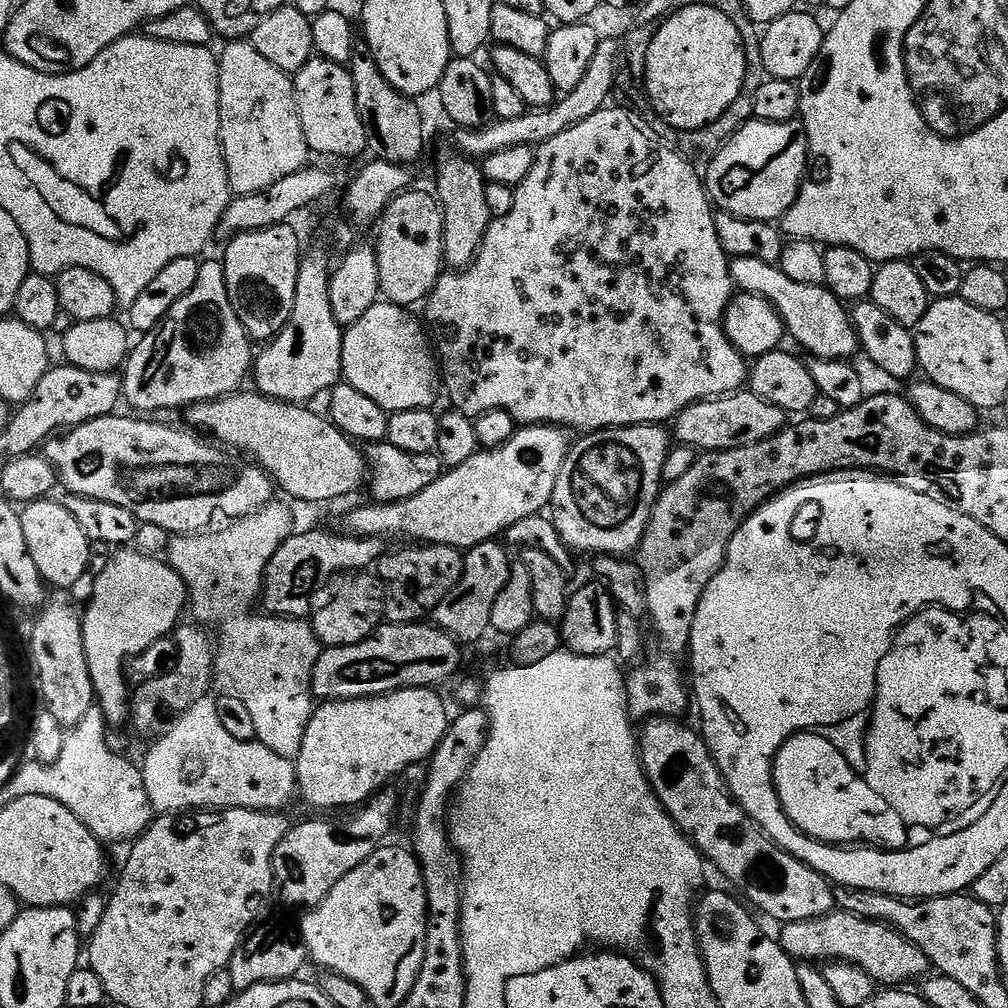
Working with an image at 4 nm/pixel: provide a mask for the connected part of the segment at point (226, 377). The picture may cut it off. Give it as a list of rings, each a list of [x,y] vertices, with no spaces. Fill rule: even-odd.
[[[205,259],[194,290],[186,298],[178,298],[170,306],[170,314],[137,340],[122,368],[122,396],[140,414],[156,414],[152,412],[163,408],[184,410],[203,400],[231,396],[254,368],[254,341],[230,302],[224,265],[219,259]]]

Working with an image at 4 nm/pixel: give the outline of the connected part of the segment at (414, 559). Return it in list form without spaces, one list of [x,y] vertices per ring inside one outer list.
[[[424,542],[421,548],[381,555],[378,560],[380,583],[384,585],[384,611],[389,617],[412,622],[423,612],[431,613],[456,588],[464,573],[465,553],[451,544]]]

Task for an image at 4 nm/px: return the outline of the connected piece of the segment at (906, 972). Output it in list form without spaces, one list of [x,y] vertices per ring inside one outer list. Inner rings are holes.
[[[833,910],[826,916],[820,916],[816,920],[803,920],[793,924],[785,924],[779,929],[778,939],[782,947],[788,951],[788,955],[796,962],[847,962],[856,964],[872,980],[880,986],[904,986],[907,980],[919,981],[929,971],[930,963],[926,954],[914,945],[896,928],[886,923],[877,923],[875,920],[867,920],[865,917],[855,916],[854,913],[841,910]]]

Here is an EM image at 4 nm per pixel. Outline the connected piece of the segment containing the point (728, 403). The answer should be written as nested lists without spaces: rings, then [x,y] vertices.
[[[737,390],[735,392],[725,392],[722,396],[714,396],[711,398],[707,398],[705,400],[696,400],[693,404],[686,406],[683,410],[680,411],[679,415],[675,417],[674,425],[676,424],[676,432],[674,428],[674,436],[676,436],[681,445],[691,446],[697,450],[703,450],[704,452],[721,452],[724,448],[736,448],[742,444],[746,443],[755,443],[757,440],[764,439],[770,436],[774,431],[779,431],[785,425],[786,422],[786,414],[780,409],[778,406],[774,406],[770,402],[766,402],[763,398],[761,398],[757,392],[753,392],[751,390]]]

